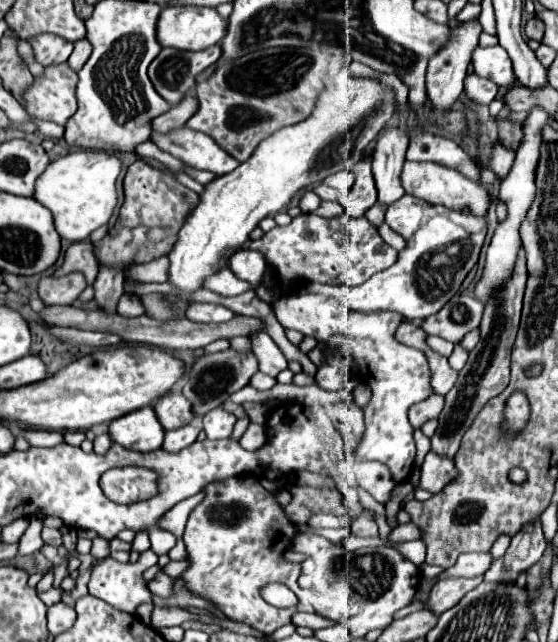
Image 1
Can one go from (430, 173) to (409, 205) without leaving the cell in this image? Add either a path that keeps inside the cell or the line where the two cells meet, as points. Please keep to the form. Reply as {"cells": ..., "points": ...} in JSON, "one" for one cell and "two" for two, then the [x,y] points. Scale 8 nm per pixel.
{"cells":"two","points":[[406,193],[429,202],[429,204],[446,206],[446,209],[466,209],[468,213],[473,213],[478,217],[487,215]]}

